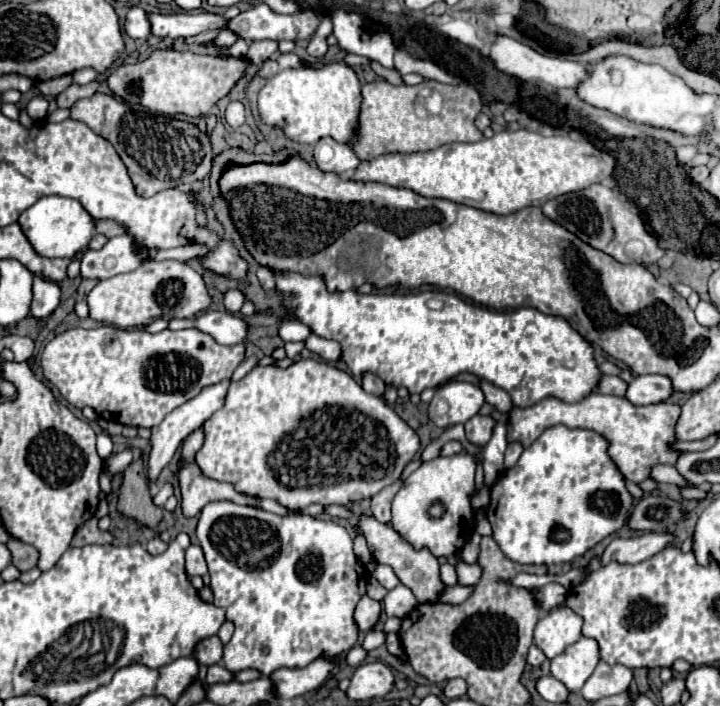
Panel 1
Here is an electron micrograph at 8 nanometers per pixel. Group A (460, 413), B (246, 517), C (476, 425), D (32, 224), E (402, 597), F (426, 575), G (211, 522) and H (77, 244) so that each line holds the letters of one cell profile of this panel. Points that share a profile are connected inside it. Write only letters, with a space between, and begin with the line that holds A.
A
B G
C
D H
E
F

